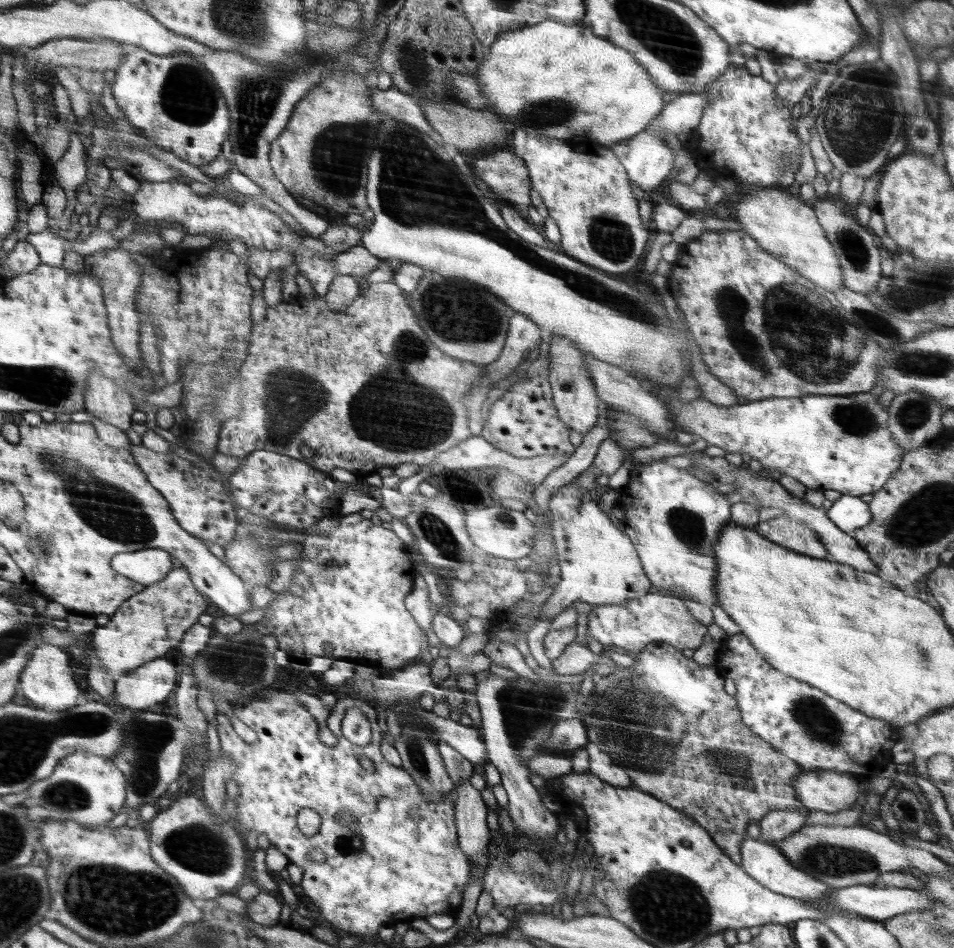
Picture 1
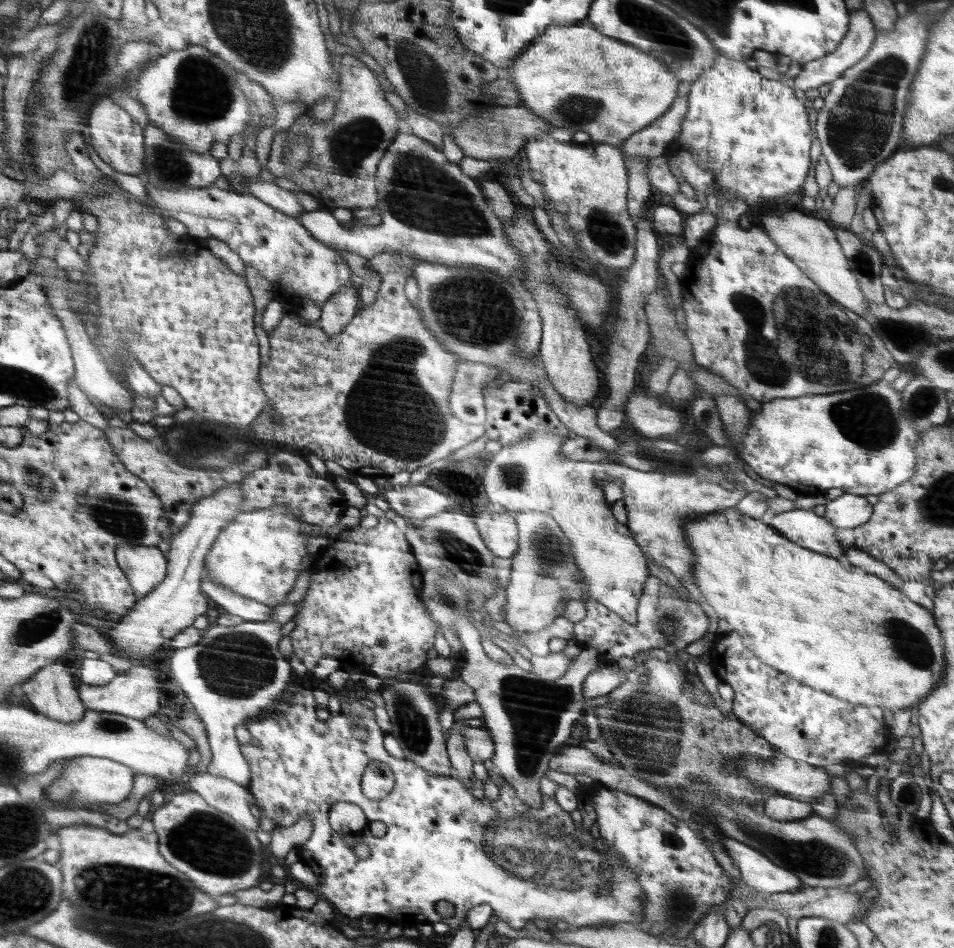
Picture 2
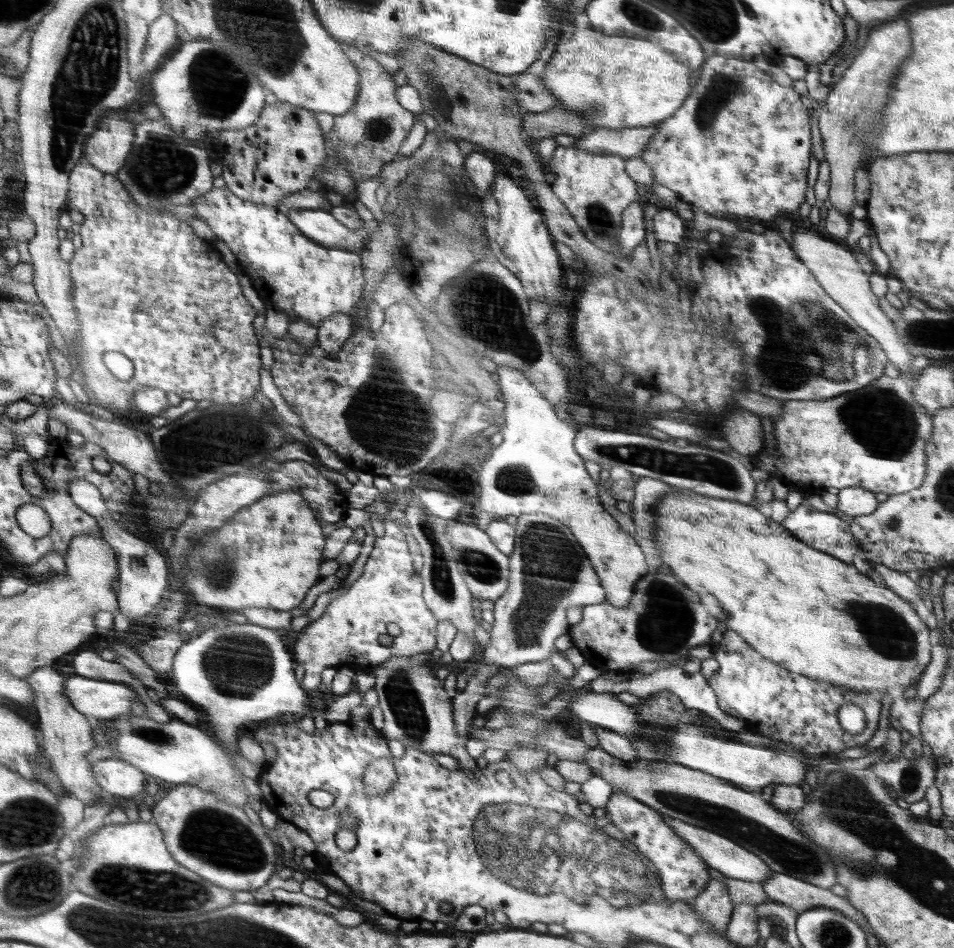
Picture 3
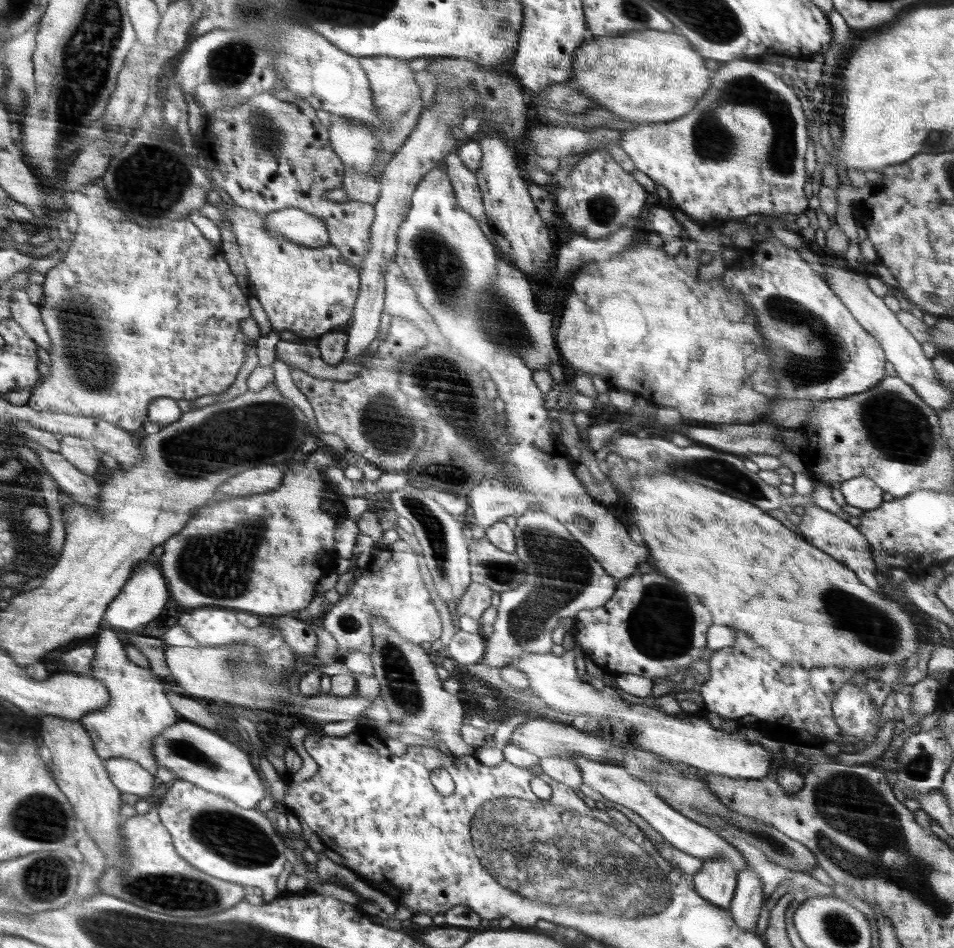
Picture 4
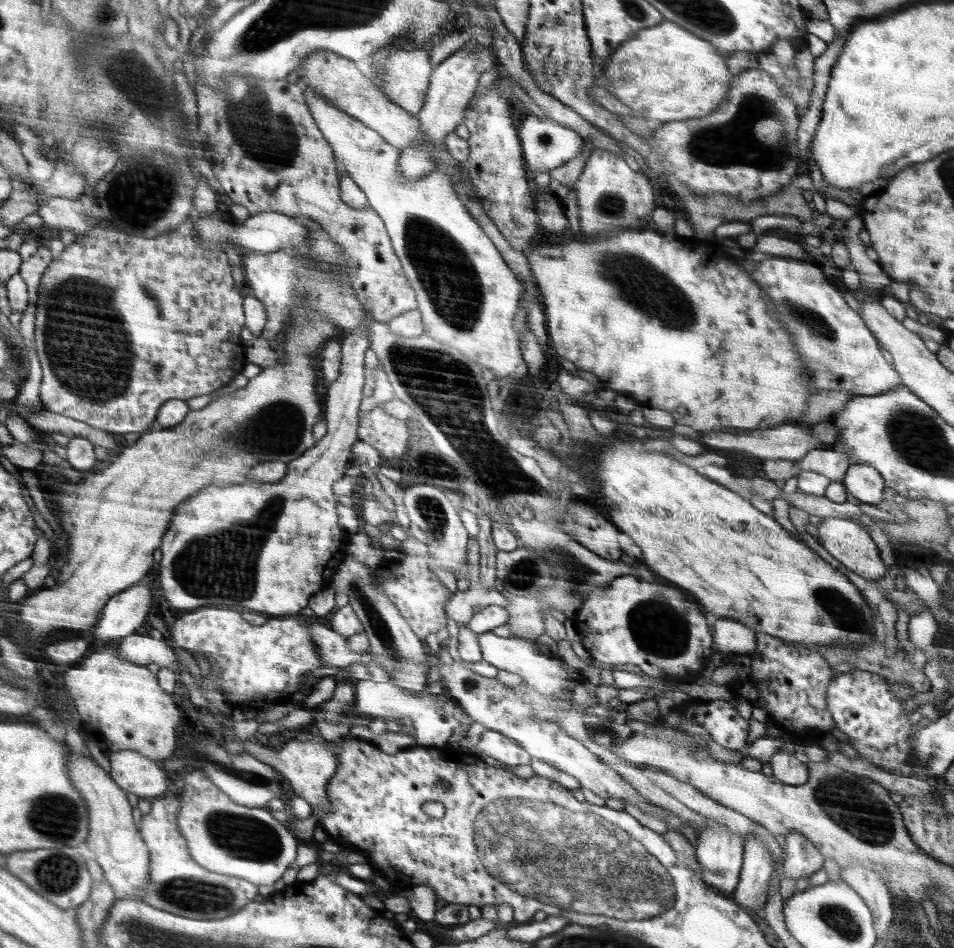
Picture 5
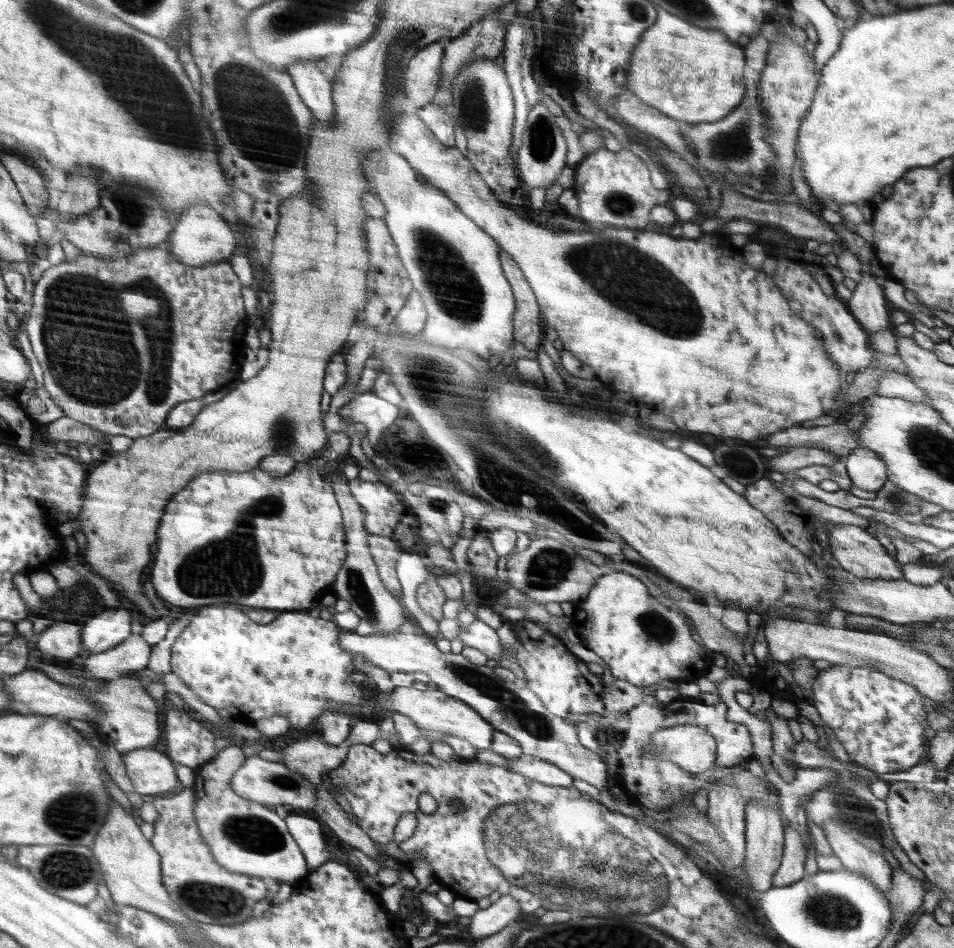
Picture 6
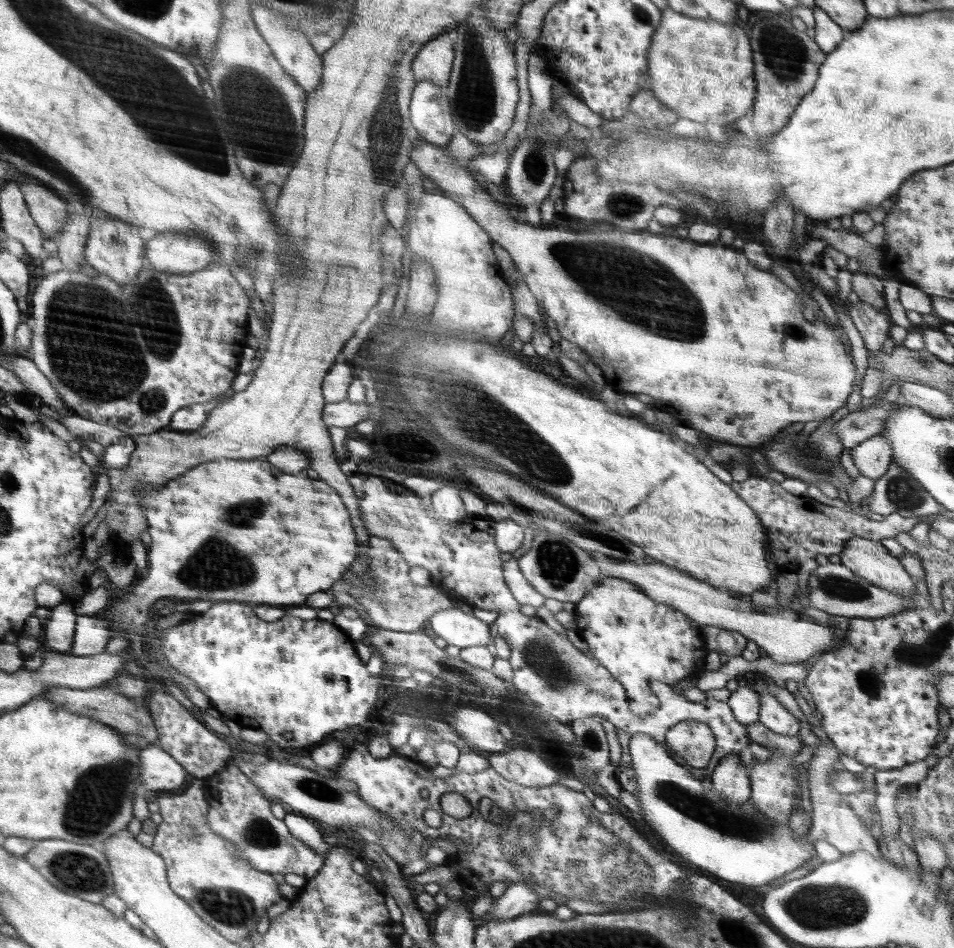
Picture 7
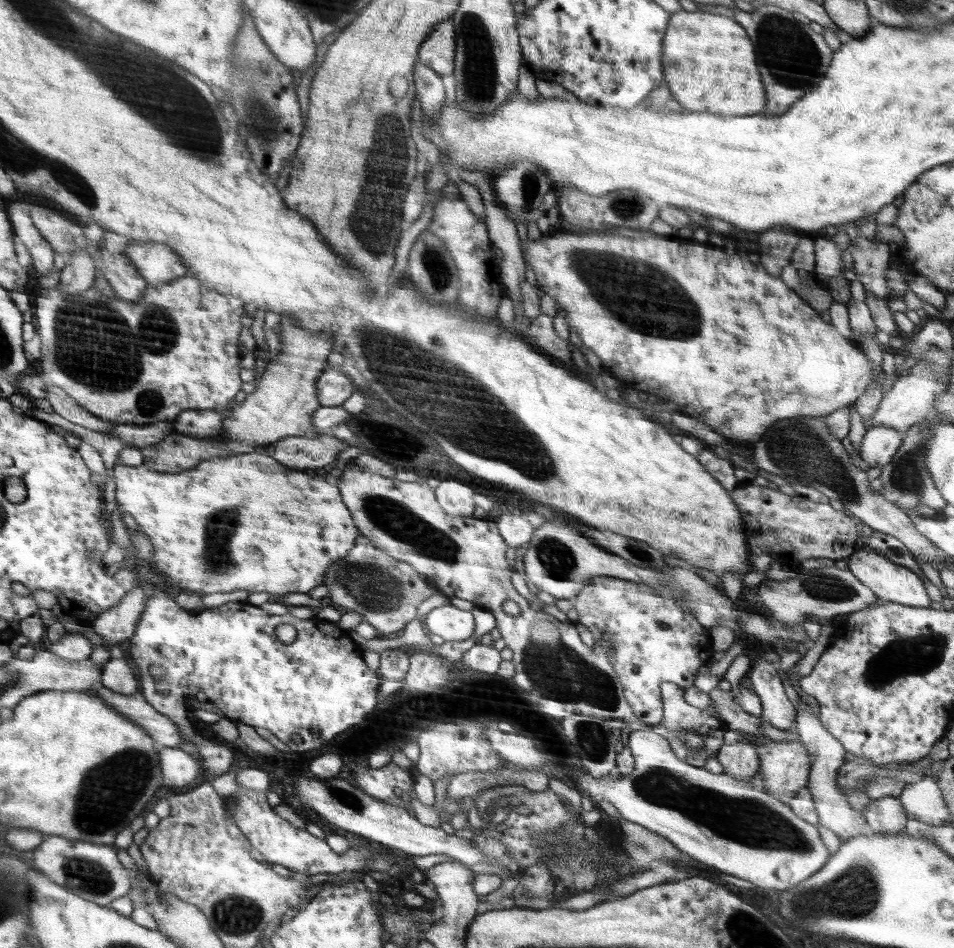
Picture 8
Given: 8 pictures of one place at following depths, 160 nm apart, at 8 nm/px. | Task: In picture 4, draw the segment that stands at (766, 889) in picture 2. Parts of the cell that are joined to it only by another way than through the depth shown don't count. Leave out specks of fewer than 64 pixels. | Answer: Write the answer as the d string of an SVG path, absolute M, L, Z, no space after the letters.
M573 754L568 759L576 762L578 770L582 771L583 783L586 786L597 790L604 798L632 809L636 814L642 816L654 830L658 831L665 840L668 840L672 846L678 848L678 850L682 850L682 852L686 852L690 856L696 856L696 858L702 860L714 860L715 858L731 860L736 872L740 872L743 868L747 867L748 864L739 851L739 848L736 848L731 842L721 837L716 831L686 818L686 816L680 814L680 812L672 808L669 804L666 804L648 782L644 782L644 780L638 777L633 777L626 771L623 765L608 764L603 759L590 760L583 754Z

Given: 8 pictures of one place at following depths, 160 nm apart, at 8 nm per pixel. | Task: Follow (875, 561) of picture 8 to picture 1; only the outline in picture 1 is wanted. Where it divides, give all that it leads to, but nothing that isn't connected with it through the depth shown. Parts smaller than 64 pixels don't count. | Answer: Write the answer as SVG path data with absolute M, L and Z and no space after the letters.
M784 516L760 522L754 530L764 538L811 558L827 559L828 551L818 535L806 525Z

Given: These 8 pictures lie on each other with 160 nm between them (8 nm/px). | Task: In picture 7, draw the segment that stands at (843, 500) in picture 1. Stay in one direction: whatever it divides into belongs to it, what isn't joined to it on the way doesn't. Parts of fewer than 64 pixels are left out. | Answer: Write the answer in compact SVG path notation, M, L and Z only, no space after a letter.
M881 433L851 449L852 460L860 474L878 481L893 462L891 446Z

